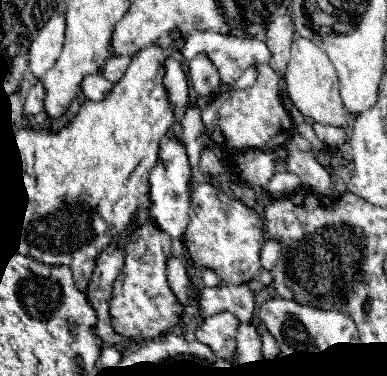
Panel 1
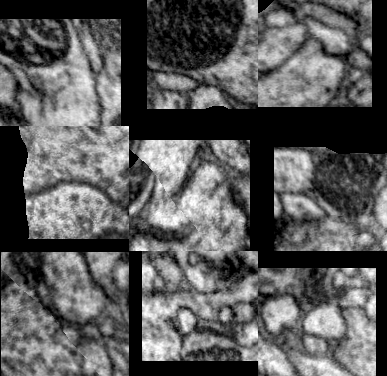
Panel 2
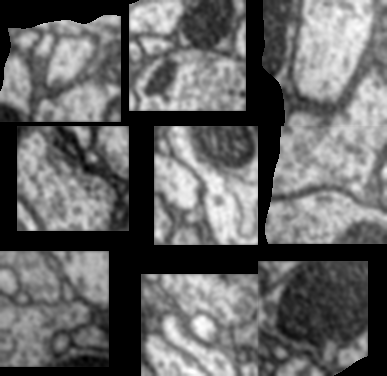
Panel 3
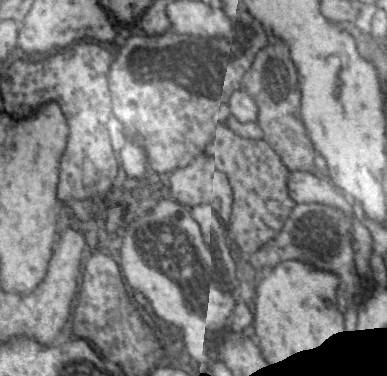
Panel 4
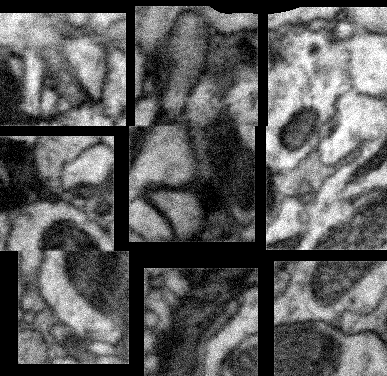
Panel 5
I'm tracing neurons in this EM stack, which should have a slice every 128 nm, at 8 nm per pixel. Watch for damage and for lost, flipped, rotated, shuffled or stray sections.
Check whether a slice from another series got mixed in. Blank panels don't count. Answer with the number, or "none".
5

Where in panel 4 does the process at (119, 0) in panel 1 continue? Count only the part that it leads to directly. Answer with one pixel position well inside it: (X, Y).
(19, 217)

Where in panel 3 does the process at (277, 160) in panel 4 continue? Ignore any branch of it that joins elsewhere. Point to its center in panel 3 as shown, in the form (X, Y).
(16, 339)

